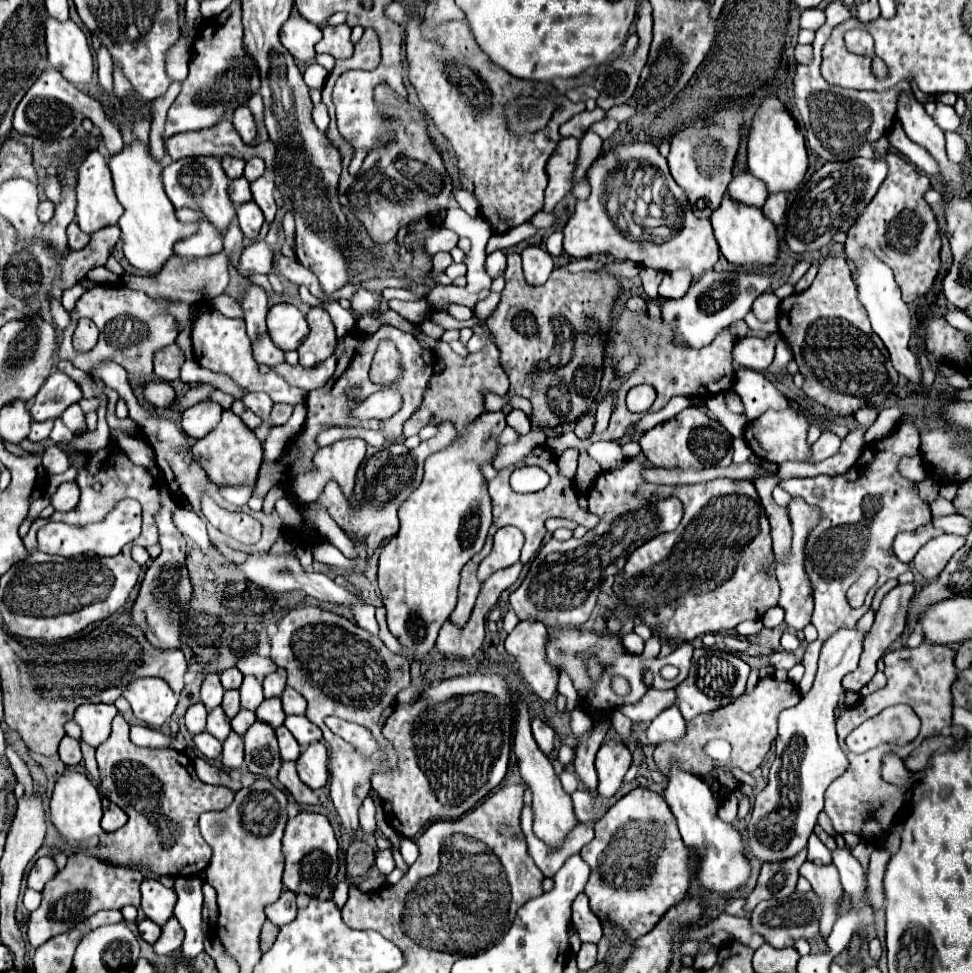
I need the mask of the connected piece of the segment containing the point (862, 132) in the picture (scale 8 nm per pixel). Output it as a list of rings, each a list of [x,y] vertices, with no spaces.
[[[833,1],[825,9],[825,23],[823,27],[817,29],[815,41],[813,41],[813,61],[809,65],[797,65],[795,69],[795,79],[793,79],[793,89],[795,89],[795,105],[801,113],[801,119],[807,129],[807,141],[813,153],[817,153],[825,161],[847,161],[853,157],[867,157],[875,159],[873,143],[879,141],[883,135],[887,135],[893,127],[895,113],[897,113],[897,101],[899,95],[911,93],[909,83],[899,83],[891,91],[857,91],[857,89],[841,89],[829,85],[821,73],[821,49],[825,41],[829,39],[831,31],[835,25],[843,23],[845,19],[851,17],[851,11],[841,3]]]

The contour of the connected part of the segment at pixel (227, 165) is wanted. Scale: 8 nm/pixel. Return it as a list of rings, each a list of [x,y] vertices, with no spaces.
[[[227,155],[225,159],[221,159],[221,163],[223,163],[223,169],[229,179],[237,179],[243,175],[243,165],[245,165],[243,159],[233,159],[231,155]]]

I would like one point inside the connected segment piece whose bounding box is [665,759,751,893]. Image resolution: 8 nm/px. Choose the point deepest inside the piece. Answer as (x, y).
(722, 866)

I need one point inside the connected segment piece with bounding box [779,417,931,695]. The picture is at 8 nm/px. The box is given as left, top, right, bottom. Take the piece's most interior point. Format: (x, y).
(863, 509)

